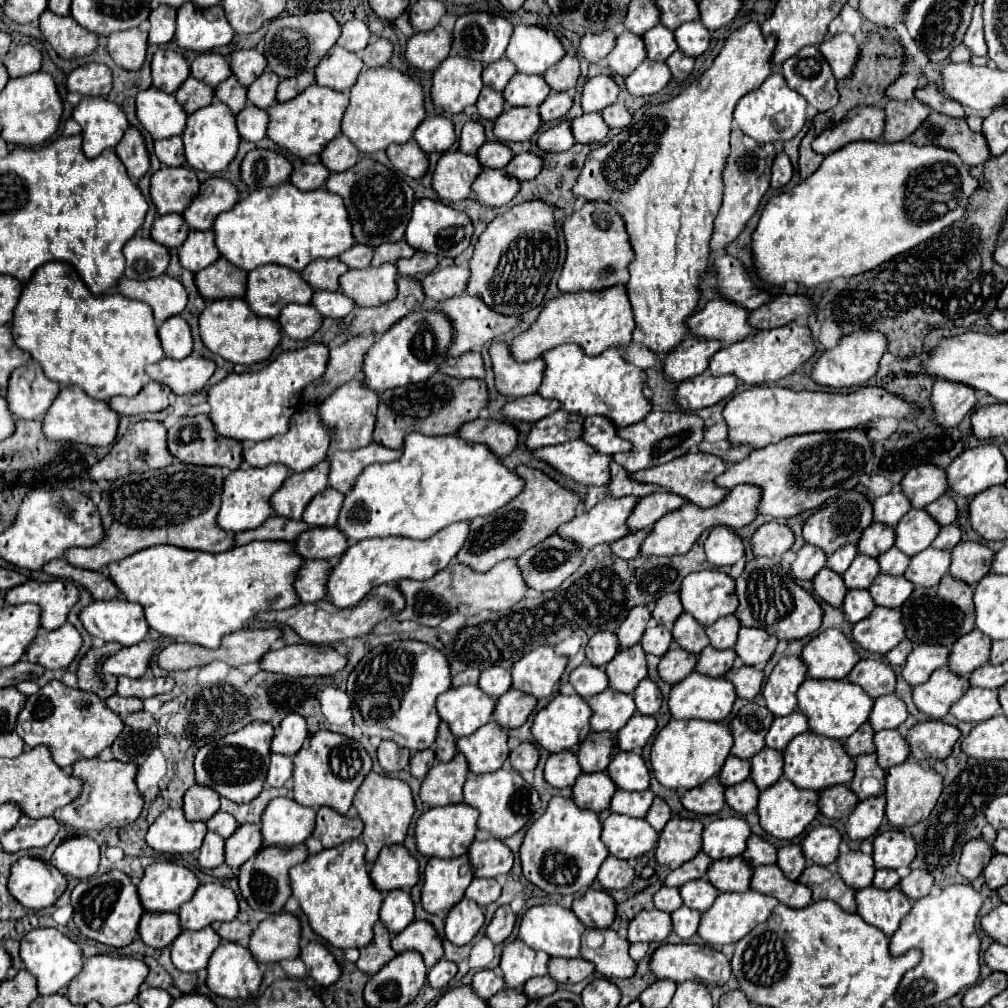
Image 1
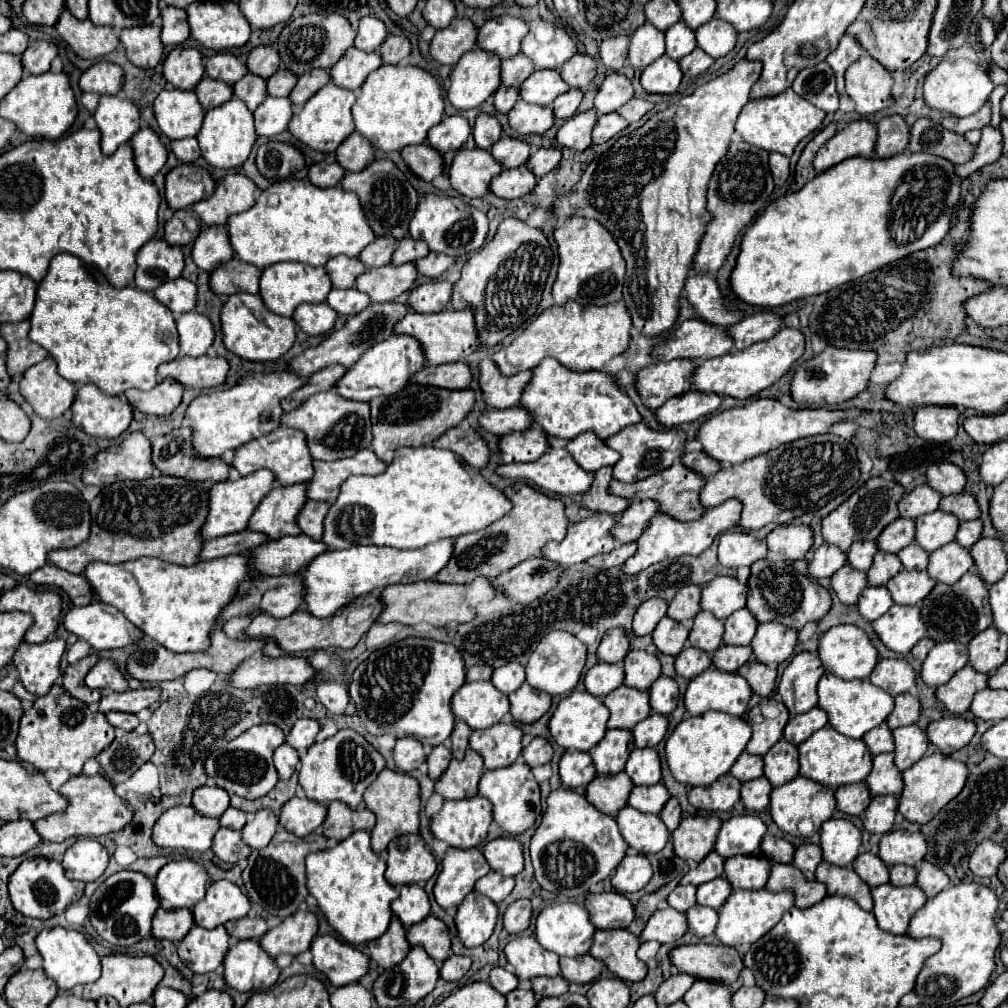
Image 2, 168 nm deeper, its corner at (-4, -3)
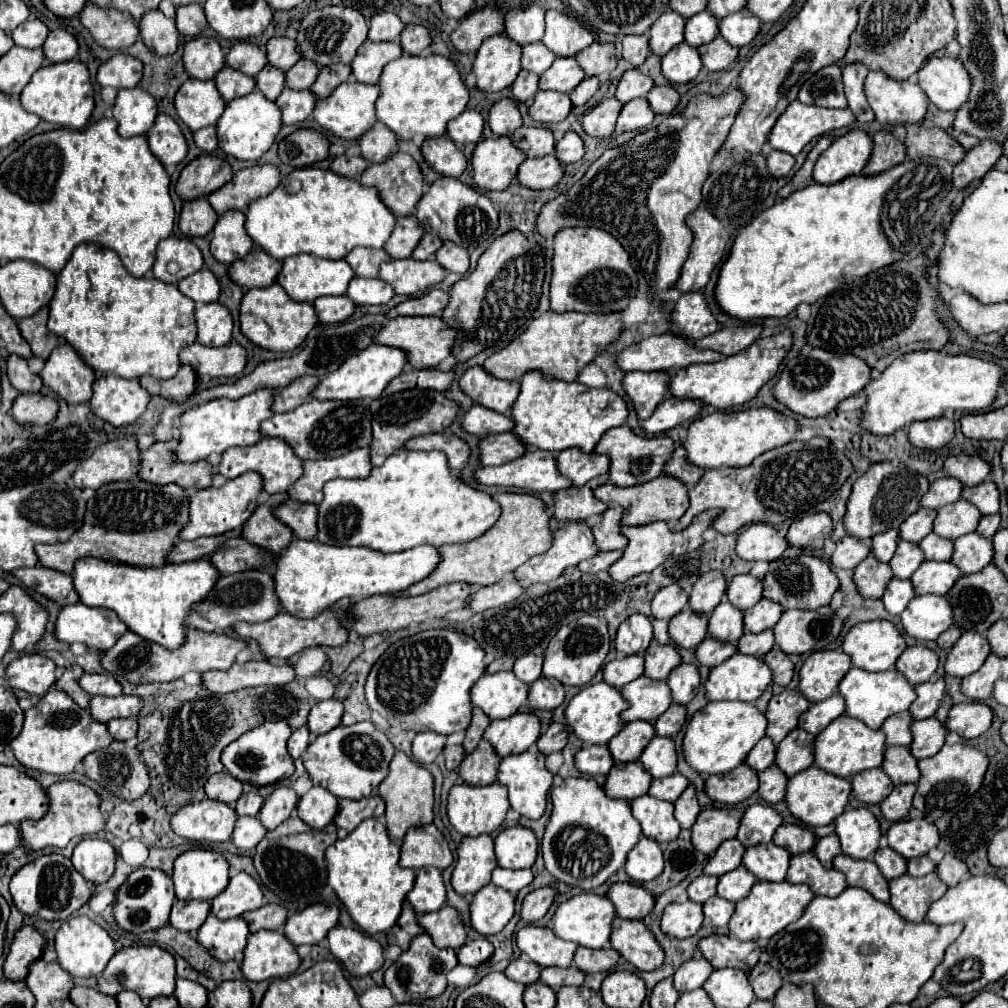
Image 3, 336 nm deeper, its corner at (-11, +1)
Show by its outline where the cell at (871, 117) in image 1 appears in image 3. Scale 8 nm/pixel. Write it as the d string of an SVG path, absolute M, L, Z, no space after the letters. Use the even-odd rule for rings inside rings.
M852 129L846 135L832 141L832 145L818 157L814 165L814 181L830 185L842 181L848 175L860 173L870 155L874 143L870 133L862 129Z

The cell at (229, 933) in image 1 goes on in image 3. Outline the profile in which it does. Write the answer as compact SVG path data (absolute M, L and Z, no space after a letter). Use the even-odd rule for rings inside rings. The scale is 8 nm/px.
M264 905L256 911L248 911L242 915L242 919L248 923L250 933L260 931L260 929L270 929L270 931L280 931L284 921L286 921L286 909L280 905Z

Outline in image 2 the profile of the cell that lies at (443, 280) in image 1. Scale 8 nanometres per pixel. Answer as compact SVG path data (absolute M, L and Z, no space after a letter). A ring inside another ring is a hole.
M431 281L415 287L409 293L407 303L415 313L437 313L449 309L453 283L449 281Z

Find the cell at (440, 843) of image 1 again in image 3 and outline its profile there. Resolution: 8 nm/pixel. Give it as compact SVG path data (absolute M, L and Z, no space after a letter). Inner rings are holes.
M456 783L448 795L448 805L446 805L450 825L464 837L478 837L478 835L494 833L502 825L508 809L510 809L508 793L504 785L500 783L492 783L486 787L472 787L466 783Z

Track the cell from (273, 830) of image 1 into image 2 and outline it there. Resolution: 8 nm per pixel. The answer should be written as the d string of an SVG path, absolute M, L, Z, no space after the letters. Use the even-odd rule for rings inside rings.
M293 797L283 805L279 823L289 833L295 833L297 837L305 837L325 821L325 815L327 815L325 805L321 805L317 801Z

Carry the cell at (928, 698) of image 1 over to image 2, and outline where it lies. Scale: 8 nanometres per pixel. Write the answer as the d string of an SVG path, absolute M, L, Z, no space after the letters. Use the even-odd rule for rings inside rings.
M965 665L953 679L937 687L937 701L953 715L961 715L969 709L971 699L977 691L987 687L987 673L977 673L973 667Z

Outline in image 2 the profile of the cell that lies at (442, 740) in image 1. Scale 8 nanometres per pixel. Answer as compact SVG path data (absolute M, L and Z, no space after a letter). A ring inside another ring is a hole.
M457 719L455 729L453 729L453 733L451 733L451 751L453 751L453 757L455 757L455 759L465 757L465 751L467 751L467 747L469 747L469 735L471 735L469 725L465 725L465 721Z

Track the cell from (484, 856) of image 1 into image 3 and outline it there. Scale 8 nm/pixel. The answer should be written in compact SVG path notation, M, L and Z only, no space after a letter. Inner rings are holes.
M506 827L494 839L498 865L504 869L528 869L536 861L538 841L530 829Z

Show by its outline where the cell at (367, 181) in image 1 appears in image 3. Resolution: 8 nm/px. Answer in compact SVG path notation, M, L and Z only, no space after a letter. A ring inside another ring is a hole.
M394 153L384 163L370 165L358 179L366 187L376 187L382 203L396 215L396 217L410 217L416 211L418 201L424 195L424 179L416 161L406 153Z

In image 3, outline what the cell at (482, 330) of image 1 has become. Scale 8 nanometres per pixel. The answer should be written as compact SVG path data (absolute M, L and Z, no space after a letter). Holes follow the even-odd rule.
M432 315L432 317L394 317L392 321L388 321L388 325L384 325L384 329L380 331L380 337L376 337L378 343L390 345L390 347L400 347L408 353L408 363L414 369L428 369L428 367L436 367L440 361L444 361L456 343L458 337L458 329L448 327L448 323L440 317L440 315Z

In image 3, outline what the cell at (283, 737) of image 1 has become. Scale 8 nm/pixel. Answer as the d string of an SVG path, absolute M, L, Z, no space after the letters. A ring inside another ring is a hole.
M328 699L328 701L316 703L308 715L308 731L316 737L322 733L328 733L336 725L340 725L342 713L344 713L342 701L338 701L338 699Z

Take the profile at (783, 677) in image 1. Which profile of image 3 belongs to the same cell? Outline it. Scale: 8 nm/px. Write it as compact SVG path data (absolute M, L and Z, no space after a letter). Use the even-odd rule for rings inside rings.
M834 649L812 651L800 667L798 691L808 697L810 703L824 701L836 693L840 677L852 667L848 655Z

